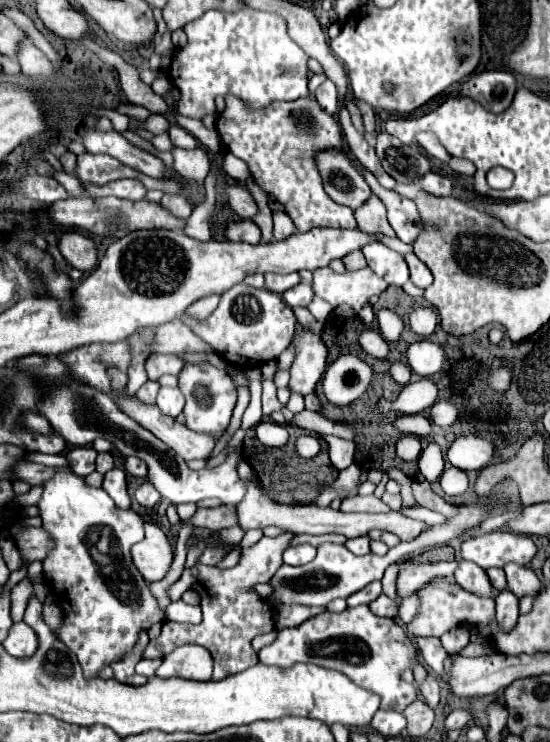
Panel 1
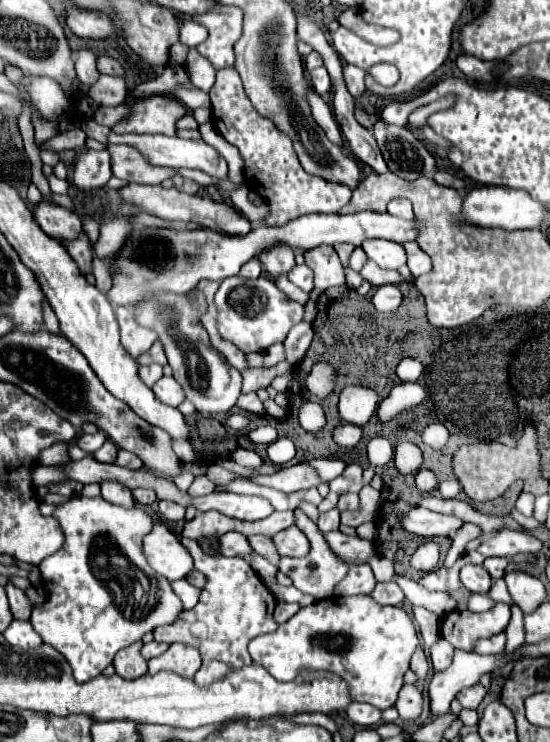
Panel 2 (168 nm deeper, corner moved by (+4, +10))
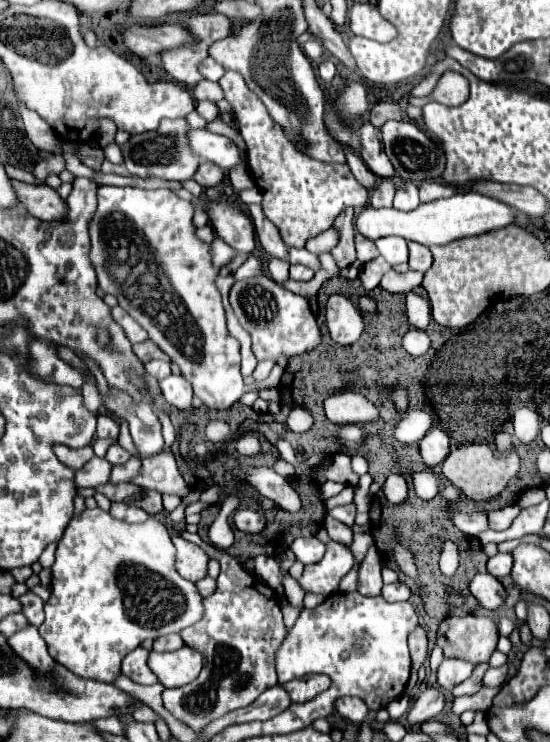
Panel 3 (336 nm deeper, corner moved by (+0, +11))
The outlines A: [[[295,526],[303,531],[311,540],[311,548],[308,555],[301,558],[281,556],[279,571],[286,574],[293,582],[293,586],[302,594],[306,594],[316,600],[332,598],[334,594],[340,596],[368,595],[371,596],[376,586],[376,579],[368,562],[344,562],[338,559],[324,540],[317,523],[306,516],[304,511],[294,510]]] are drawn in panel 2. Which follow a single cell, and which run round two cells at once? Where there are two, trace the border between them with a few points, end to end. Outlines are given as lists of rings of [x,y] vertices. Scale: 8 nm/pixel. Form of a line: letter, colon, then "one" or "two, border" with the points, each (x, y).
A: two, border (357, 563), (335, 585), (335, 593)

